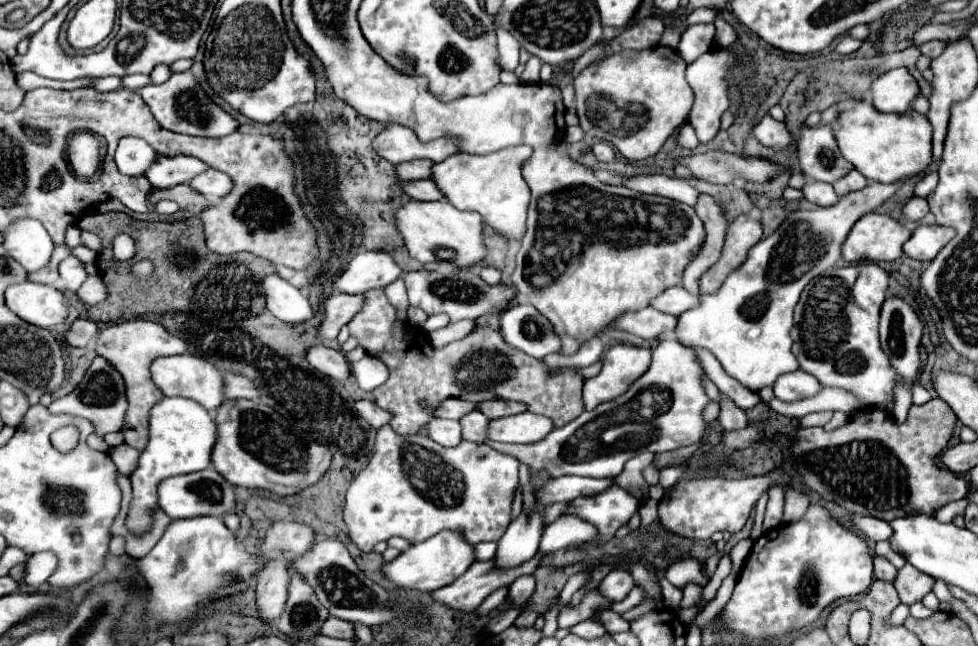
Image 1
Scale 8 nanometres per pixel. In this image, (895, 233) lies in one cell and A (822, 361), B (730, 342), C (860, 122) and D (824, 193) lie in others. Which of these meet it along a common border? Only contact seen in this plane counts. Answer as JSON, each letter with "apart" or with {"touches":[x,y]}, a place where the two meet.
{"A":{"touches":[859,262]},"B":{"touches":[850,231]},"C":"apart","D":"apart"}

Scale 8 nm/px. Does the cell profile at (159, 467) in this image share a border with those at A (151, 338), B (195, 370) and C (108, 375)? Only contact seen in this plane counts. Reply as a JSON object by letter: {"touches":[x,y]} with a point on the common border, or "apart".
{"A":{"touches":[148,422]},"B":{"touches":[189,398]},"C":"apart"}

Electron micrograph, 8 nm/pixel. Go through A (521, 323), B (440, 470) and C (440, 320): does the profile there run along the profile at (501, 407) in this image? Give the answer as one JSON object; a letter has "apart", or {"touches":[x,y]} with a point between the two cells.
{"A":"apart","B":"apart","C":"apart"}

